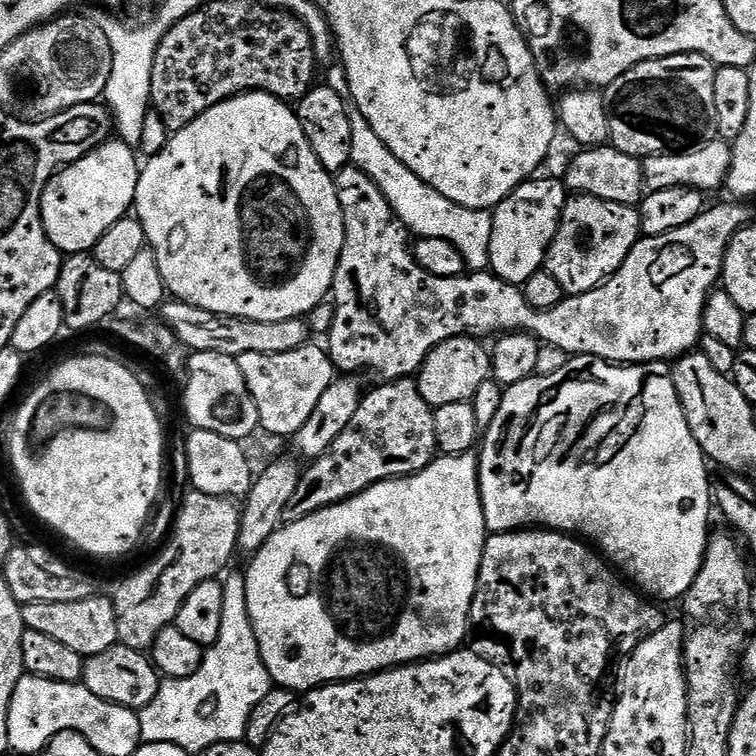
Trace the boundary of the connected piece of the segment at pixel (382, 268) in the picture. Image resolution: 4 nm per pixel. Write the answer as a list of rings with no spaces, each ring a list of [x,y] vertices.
[[[355,166],[343,168],[341,172],[335,173],[336,193],[338,194],[338,202],[342,206],[342,218],[344,219],[344,241],[342,242],[342,254],[338,258],[338,270],[334,270],[334,282],[332,283],[332,291],[330,299],[332,305],[336,307],[334,310],[334,326],[330,326],[326,337],[326,351],[330,359],[332,359],[333,369],[340,374],[361,374],[360,372],[377,372],[381,377],[381,381],[387,382],[390,380],[403,380],[412,378],[419,373],[420,368],[424,364],[424,359],[430,354],[430,350],[434,350],[434,346],[438,346],[442,342],[446,342],[450,338],[458,338],[459,336],[471,336],[473,338],[485,338],[484,336],[495,337],[497,334],[527,334],[535,336],[537,340],[543,342],[549,348],[557,348],[563,352],[567,352],[569,357],[574,356],[597,356],[599,360],[606,360],[614,364],[654,364],[657,362],[672,362],[681,356],[687,356],[699,345],[702,339],[704,330],[704,307],[708,301],[708,295],[721,283],[720,271],[724,265],[724,255],[728,249],[728,243],[734,238],[734,234],[738,234],[740,228],[746,227],[750,223],[748,216],[748,204],[744,202],[728,202],[732,204],[716,204],[705,207],[698,218],[694,218],[694,222],[690,222],[686,226],[682,226],[678,230],[670,230],[670,234],[662,234],[661,236],[644,236],[637,240],[636,245],[630,250],[630,254],[626,258],[626,262],[622,262],[622,266],[611,276],[610,279],[598,285],[594,290],[583,292],[581,296],[568,296],[561,304],[554,306],[545,312],[537,312],[531,308],[526,302],[523,291],[519,287],[512,284],[507,284],[506,281],[500,280],[499,277],[492,274],[488,270],[476,270],[471,274],[455,276],[454,278],[442,278],[430,274],[426,270],[422,270],[418,266],[413,249],[409,247],[410,233],[399,218],[394,214],[394,210],[390,206],[390,202],[382,194],[382,190],[378,190],[376,183],[368,177],[362,169]]]

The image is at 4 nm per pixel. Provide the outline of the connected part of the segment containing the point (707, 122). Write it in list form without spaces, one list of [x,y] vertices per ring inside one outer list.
[[[697,52],[647,60],[603,89],[611,147],[637,158],[691,150],[714,132],[717,65]]]

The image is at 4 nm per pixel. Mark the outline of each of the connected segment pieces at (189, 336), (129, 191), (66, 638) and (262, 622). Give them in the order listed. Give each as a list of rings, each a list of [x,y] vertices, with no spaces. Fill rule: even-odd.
[[[168,302],[163,305],[162,319],[170,326],[170,330],[174,330],[185,348],[192,352],[226,354],[237,358],[242,354],[286,354],[286,350],[298,350],[310,340],[308,325],[301,318],[286,318],[286,322],[254,322],[226,314],[214,314],[198,306]]]
[[[119,138],[109,139],[108,143],[100,144],[92,152],[87,152],[81,160],[60,169],[46,186],[40,203],[40,213],[46,234],[50,242],[61,254],[74,252],[92,252],[98,238],[114,226],[123,216],[129,215],[130,209],[136,202],[136,187],[140,177],[141,165],[136,164],[136,156],[129,145]]]
[[[97,594],[78,602],[34,602],[21,607],[20,613],[27,630],[38,630],[38,634],[46,634],[62,642],[62,646],[70,646],[74,654],[82,657],[102,654],[102,650],[110,650],[118,642],[118,618],[111,599]]]
[[[472,452],[461,456],[441,455],[412,476],[383,480],[349,500],[318,510],[293,524],[281,526],[251,557],[252,565],[244,576],[246,606],[252,619],[254,634],[258,638],[262,662],[273,685],[291,688],[297,694],[307,694],[313,688],[323,688],[326,684],[358,680],[378,672],[387,672],[389,668],[415,664],[457,651],[463,645],[460,643],[463,642],[464,635],[470,632],[472,599],[476,593],[476,579],[480,573],[485,539],[484,507],[480,501],[480,466]]]

